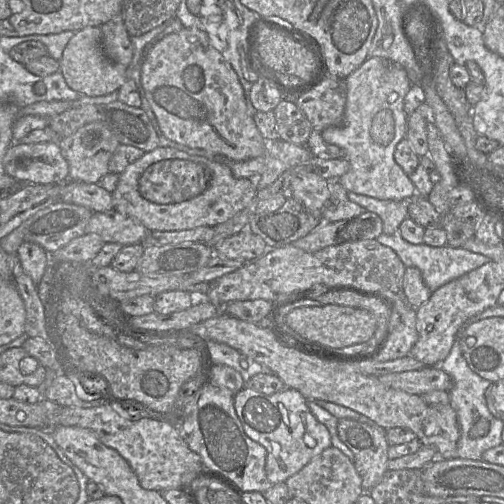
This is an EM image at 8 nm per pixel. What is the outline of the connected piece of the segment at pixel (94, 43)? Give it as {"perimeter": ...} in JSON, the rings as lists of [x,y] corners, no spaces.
{"perimeter":[[[91,26],[74,33],[67,43],[59,60],[60,71],[69,88],[81,96],[105,96],[118,89],[127,80],[125,67],[112,62],[103,52],[101,46],[102,31],[100,26]]]}

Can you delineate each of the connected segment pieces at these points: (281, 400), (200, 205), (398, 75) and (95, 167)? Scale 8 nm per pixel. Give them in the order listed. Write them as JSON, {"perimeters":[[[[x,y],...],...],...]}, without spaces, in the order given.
{"perimeters":[[[[246,386],[234,394],[234,407],[246,435],[267,451],[265,471],[272,484],[285,482],[332,446],[328,429],[311,413],[307,399],[294,388],[266,395]]],[[[157,147],[145,152],[121,174],[112,193],[113,209],[140,222],[150,231],[190,230],[200,226],[214,227],[248,207],[257,194],[255,179],[236,178],[231,169],[202,156],[189,155],[172,147]]],[[[381,57],[367,58],[359,68],[345,78],[347,100],[341,124],[322,130],[326,143],[339,146],[345,151],[345,159],[350,164],[349,170],[338,178],[339,183],[348,191],[379,200],[399,201],[410,198],[416,187],[410,177],[394,159],[397,144],[406,137],[408,116],[404,111],[404,98],[412,84],[406,70],[388,59]]],[[[93,122],[79,128],[74,134],[59,139],[58,144],[69,165],[69,180],[95,184],[109,173],[110,159],[120,143],[107,127]]]]}

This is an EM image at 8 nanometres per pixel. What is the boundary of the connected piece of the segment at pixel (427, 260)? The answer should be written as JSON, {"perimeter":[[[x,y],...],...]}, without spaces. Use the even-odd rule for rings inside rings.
{"perimeter":[[[382,233],[376,240],[380,244],[391,248],[405,267],[416,267],[419,269],[425,285],[431,292],[490,261],[483,254],[474,253],[464,248],[450,247],[447,244],[440,247],[432,247],[427,244],[412,244],[404,240],[398,233],[393,235]]]}

